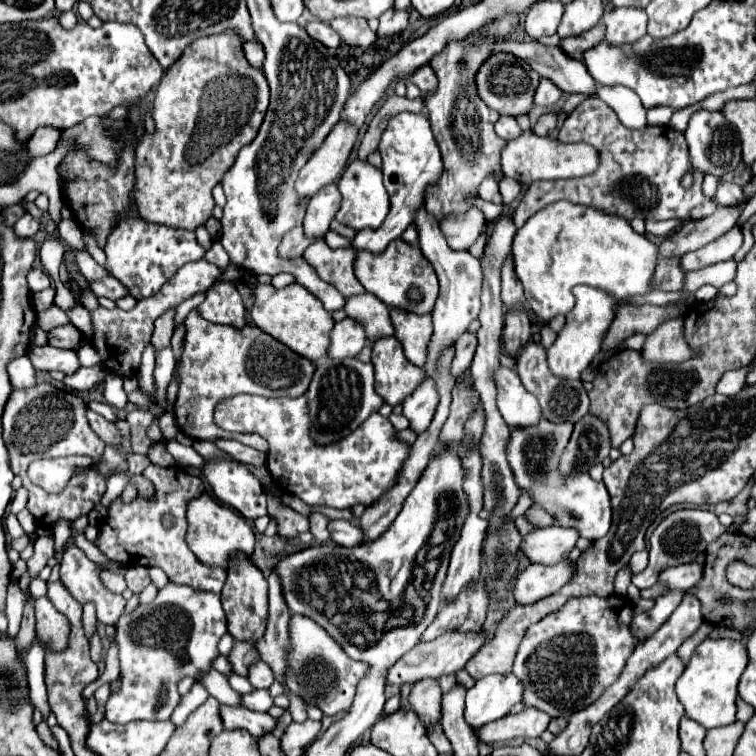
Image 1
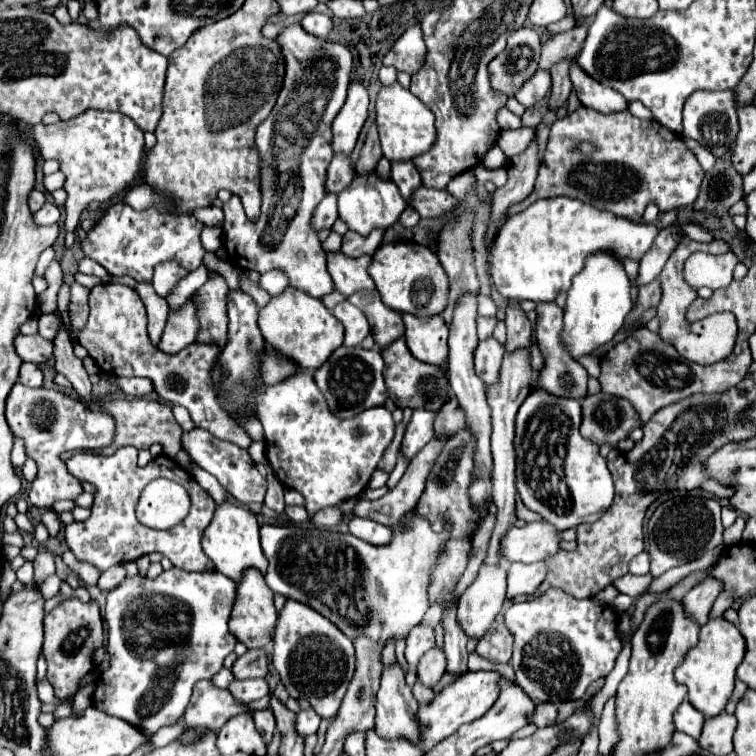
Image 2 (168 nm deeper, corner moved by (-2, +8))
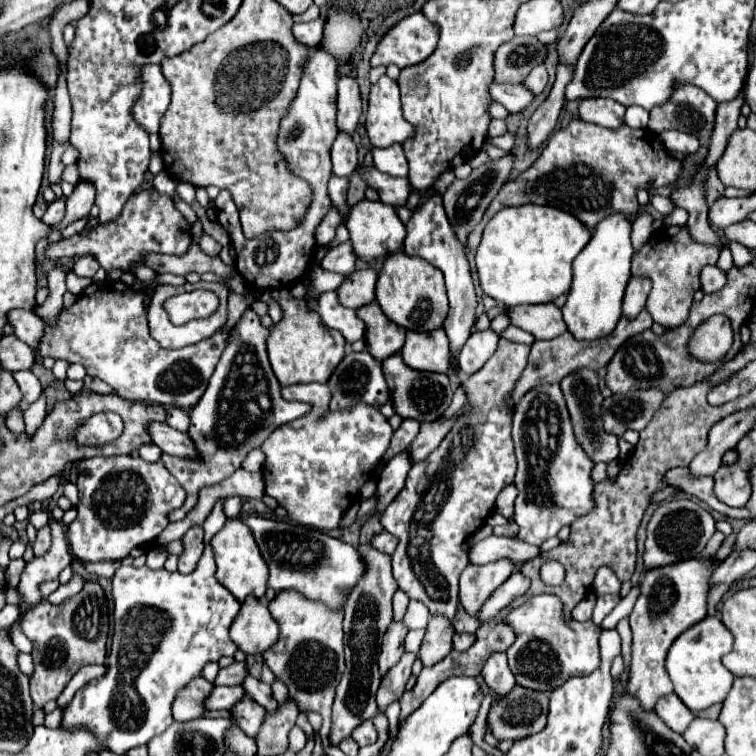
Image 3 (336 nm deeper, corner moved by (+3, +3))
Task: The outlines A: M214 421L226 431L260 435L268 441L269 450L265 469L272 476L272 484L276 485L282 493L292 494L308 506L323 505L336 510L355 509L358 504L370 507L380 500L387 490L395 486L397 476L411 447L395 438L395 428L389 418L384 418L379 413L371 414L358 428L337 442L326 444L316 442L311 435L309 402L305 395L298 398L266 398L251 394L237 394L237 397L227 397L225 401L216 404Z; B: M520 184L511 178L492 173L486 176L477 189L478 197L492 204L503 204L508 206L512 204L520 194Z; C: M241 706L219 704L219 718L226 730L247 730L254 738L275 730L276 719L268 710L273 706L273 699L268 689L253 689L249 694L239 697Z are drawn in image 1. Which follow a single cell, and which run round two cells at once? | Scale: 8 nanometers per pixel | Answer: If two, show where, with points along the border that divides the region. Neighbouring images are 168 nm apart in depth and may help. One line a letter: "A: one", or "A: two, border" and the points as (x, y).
A: one
B: two, border (502, 176), (498, 181), (498, 190), (503, 202)
C: two, border (241, 706), (254, 710), (267, 713)

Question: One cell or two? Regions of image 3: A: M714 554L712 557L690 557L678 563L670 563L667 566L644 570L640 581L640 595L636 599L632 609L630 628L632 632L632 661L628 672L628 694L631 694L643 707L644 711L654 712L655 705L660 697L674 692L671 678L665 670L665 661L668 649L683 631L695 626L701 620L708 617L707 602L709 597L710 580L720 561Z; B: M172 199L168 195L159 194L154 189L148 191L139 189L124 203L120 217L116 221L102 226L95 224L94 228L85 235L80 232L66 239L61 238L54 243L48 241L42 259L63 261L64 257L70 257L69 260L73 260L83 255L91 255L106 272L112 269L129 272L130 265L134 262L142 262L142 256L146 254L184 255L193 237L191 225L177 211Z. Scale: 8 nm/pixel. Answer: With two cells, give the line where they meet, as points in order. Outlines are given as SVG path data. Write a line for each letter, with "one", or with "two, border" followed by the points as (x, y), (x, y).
A: one
B: one

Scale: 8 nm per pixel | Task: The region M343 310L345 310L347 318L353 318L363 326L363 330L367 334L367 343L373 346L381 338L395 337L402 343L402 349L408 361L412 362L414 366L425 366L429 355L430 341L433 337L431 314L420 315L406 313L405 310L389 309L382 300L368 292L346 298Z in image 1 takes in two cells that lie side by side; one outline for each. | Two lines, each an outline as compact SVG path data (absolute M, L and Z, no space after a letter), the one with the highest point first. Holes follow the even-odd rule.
M364 292L346 298L343 310L347 318L353 318L363 326L367 334L367 343L372 346L381 338L394 337L390 309L374 294Z
M390 309L394 337L402 343L404 355L414 366L424 367L433 337L431 314L406 313L405 310Z

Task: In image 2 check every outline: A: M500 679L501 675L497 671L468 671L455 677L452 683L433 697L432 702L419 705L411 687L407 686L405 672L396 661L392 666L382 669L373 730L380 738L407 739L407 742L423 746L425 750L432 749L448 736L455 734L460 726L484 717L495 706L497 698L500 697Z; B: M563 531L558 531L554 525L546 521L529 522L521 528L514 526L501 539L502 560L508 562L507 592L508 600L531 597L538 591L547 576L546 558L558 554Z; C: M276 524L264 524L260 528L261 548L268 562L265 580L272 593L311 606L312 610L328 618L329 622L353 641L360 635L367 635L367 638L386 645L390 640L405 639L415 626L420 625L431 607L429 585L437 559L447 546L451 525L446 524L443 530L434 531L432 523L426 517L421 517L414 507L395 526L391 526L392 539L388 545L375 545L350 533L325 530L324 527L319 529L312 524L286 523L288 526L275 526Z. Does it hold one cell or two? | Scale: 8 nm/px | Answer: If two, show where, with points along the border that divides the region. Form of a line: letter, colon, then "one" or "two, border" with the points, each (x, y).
A: two, border (419, 705), (416, 719), (419, 722), (420, 742), (422, 745)
B: two, border (544, 561), (532, 563), (513, 561), (508, 563)
C: one

